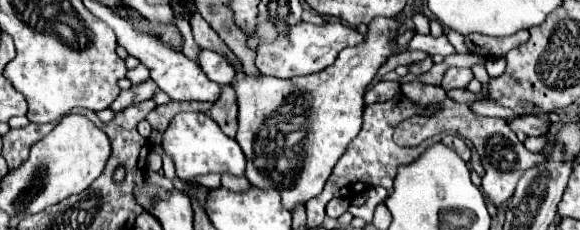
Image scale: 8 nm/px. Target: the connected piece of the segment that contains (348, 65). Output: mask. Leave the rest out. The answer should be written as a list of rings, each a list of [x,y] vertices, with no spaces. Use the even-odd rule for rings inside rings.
[[[375,18],[369,24],[367,36],[361,44],[341,50],[335,64],[325,68],[325,72],[315,72],[313,76],[301,76],[293,80],[281,80],[273,76],[247,76],[239,60],[233,64],[235,78],[231,86],[235,88],[239,106],[239,130],[235,140],[247,158],[245,178],[253,186],[279,188],[287,210],[293,210],[295,204],[307,202],[323,190],[327,178],[333,172],[333,166],[345,154],[349,142],[355,140],[361,132],[365,110],[363,96],[377,76],[377,70],[393,54],[391,42],[399,36],[401,24],[403,20],[399,18]],[[291,94],[303,96],[303,100],[309,104],[309,110],[303,122],[303,130],[289,132],[285,144],[281,146],[277,136],[283,130],[269,126],[267,120],[287,104],[287,98]]]

